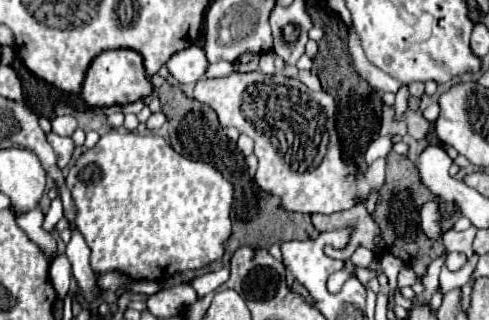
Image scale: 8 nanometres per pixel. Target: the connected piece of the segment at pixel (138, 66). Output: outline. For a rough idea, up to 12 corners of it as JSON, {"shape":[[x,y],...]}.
{"shape":[[133,49],[103,51],[85,75],[87,107],[153,93]]}

